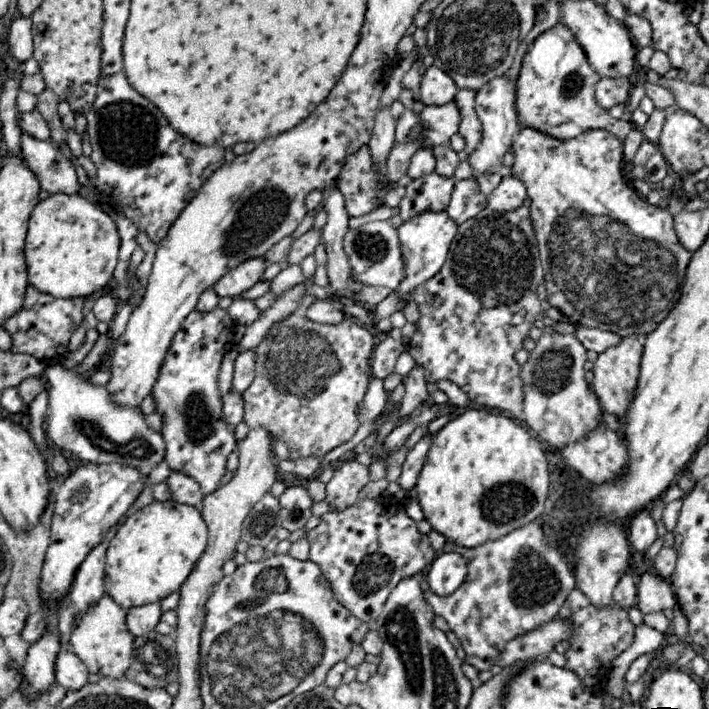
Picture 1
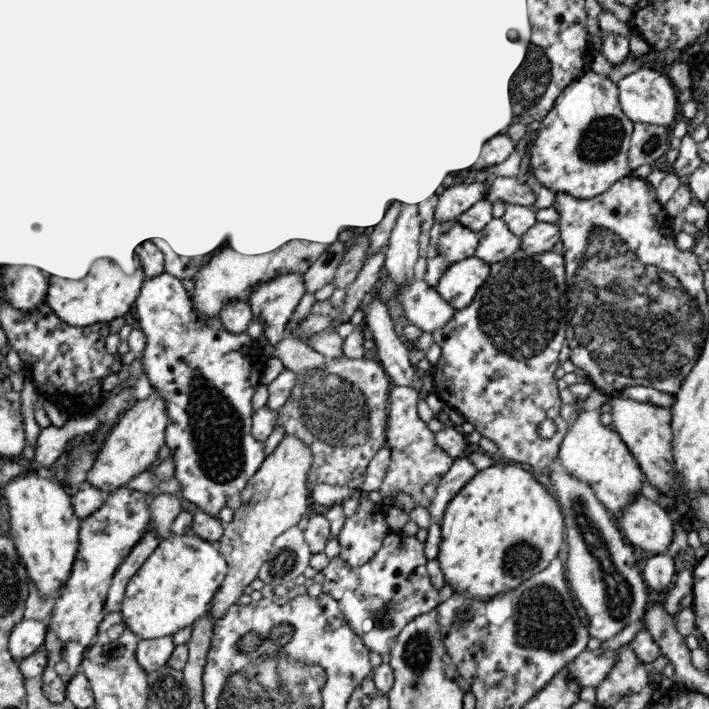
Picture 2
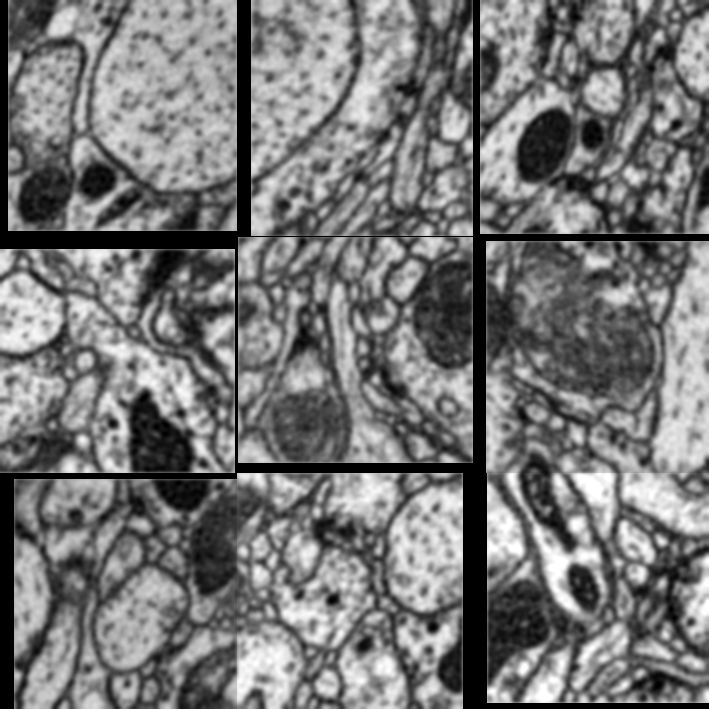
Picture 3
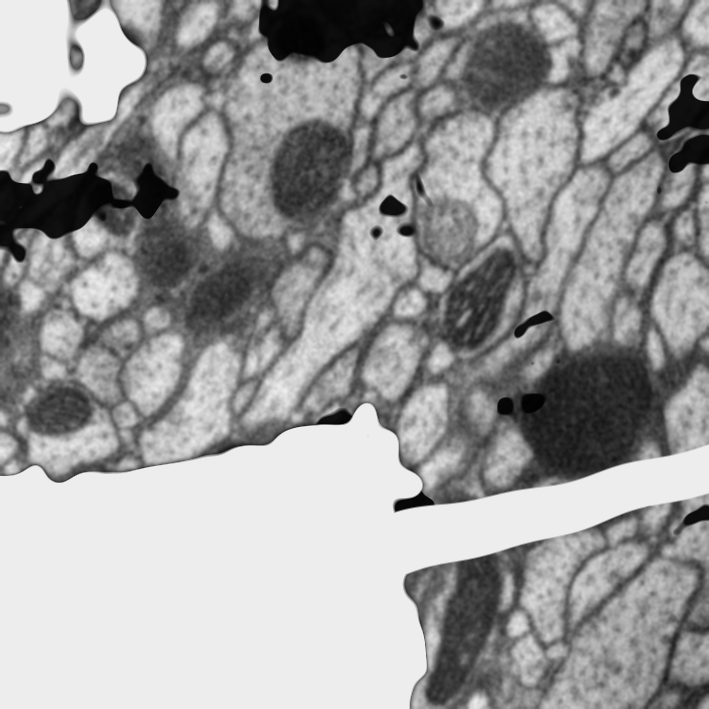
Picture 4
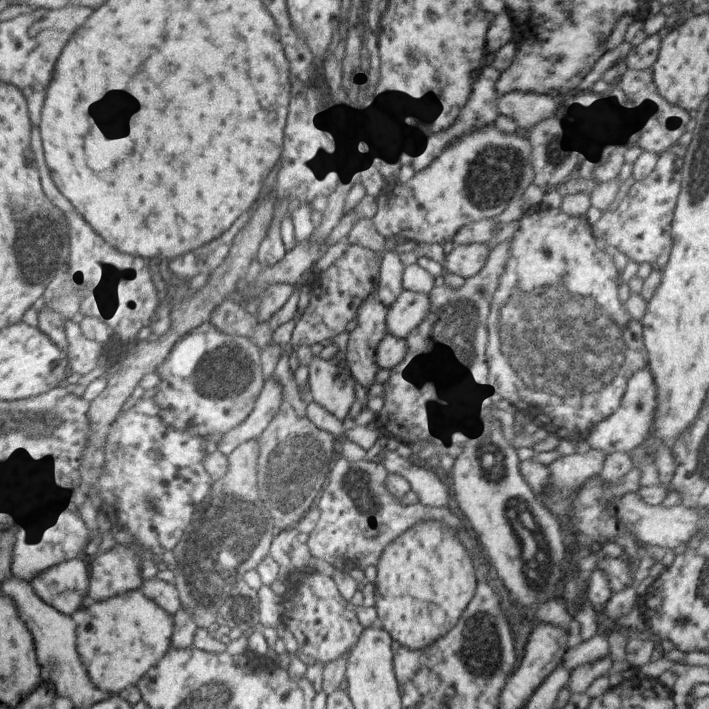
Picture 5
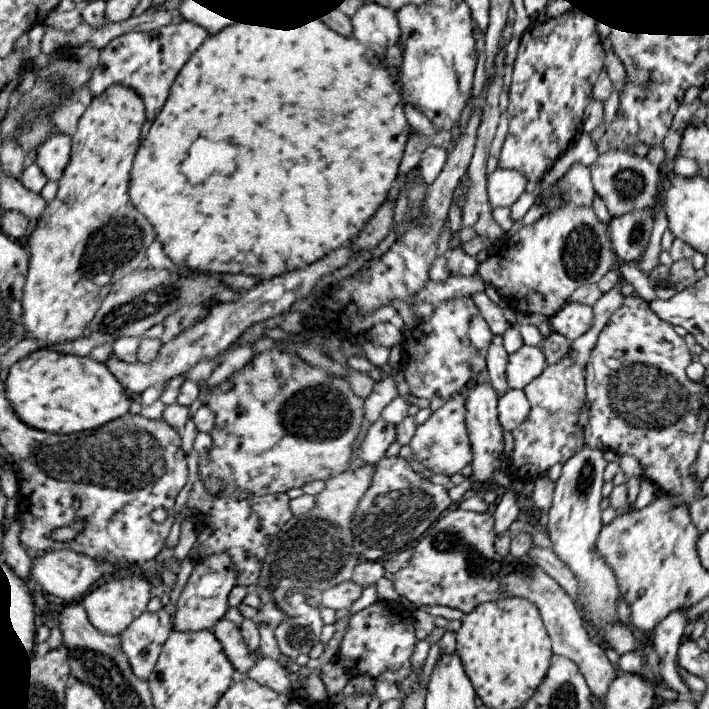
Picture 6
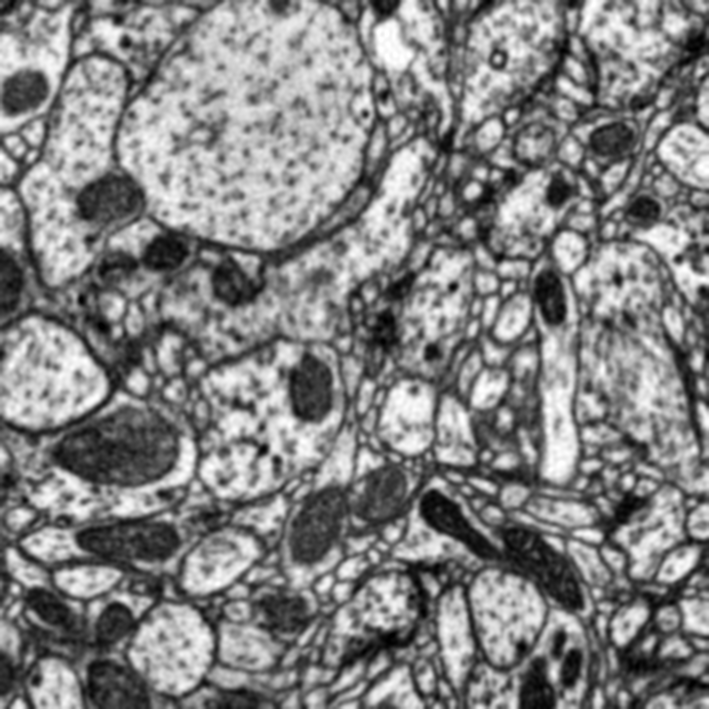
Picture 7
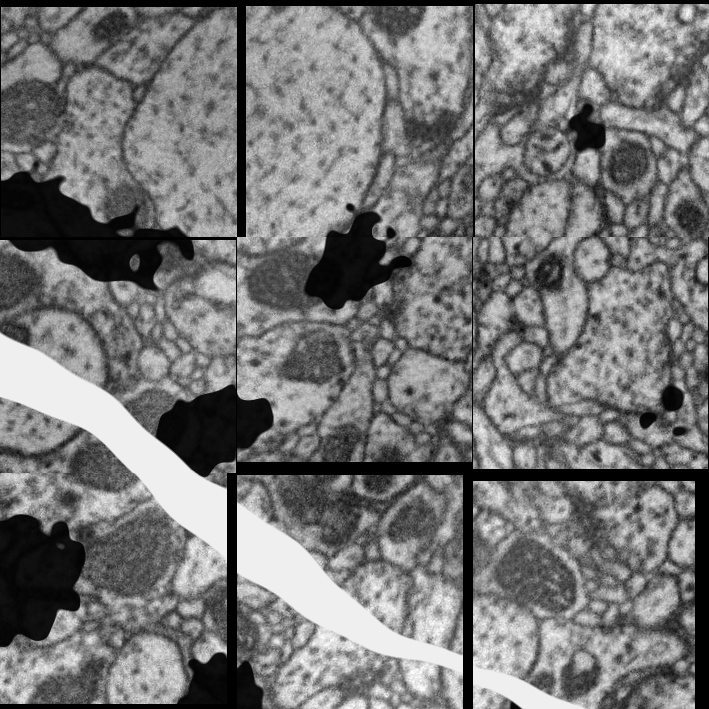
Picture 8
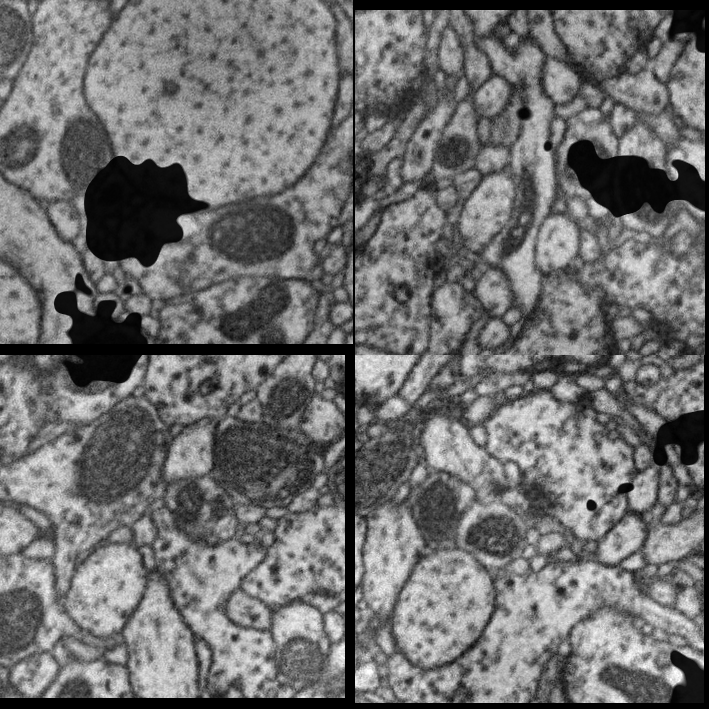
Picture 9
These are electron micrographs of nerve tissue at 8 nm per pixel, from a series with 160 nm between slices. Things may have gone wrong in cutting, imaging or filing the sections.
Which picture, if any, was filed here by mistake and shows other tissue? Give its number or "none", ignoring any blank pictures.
4

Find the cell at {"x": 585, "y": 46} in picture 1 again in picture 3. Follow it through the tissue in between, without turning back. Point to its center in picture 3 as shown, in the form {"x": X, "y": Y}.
{"x": 604, "y": 90}

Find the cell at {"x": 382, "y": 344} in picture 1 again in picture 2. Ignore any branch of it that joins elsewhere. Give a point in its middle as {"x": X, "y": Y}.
{"x": 416, "y": 464}

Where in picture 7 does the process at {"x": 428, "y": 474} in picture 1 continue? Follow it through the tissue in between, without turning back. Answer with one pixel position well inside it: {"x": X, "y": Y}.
{"x": 507, "y": 609}

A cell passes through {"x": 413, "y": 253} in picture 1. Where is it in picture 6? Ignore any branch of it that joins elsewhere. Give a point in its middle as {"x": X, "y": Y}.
{"x": 524, "y": 366}

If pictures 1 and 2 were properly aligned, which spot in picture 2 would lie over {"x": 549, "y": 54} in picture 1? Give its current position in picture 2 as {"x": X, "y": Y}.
{"x": 582, "y": 100}

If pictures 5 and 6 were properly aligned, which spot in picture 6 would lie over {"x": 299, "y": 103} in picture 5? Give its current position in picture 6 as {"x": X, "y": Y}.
{"x": 410, "y": 158}

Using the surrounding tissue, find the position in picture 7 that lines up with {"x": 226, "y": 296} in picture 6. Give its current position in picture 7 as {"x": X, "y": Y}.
{"x": 208, "y": 268}

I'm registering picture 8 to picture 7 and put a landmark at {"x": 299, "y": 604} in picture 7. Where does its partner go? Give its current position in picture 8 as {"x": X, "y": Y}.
{"x": 263, "y": 636}

